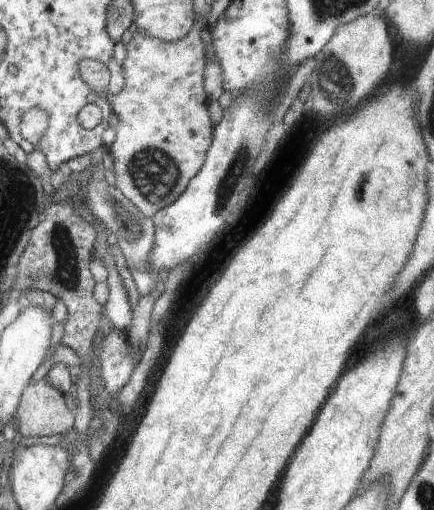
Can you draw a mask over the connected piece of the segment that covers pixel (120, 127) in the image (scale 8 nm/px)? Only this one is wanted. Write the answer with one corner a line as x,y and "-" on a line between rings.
194,20
190,32
173,42
160,38
151,38
134,33
130,43
126,45
128,56
124,60
126,68
126,85
124,91
115,97
108,96
109,72
104,64
94,60
80,60
79,71
85,81
98,94
104,94
115,107
118,122
114,126
116,140
108,148
114,156
114,176
116,189
124,194
144,216
154,217
161,209
167,208
177,201
187,190
192,178
196,177
207,159
207,151
211,149
212,130
214,124
208,114
206,94
204,94
204,44
200,38
200,20

